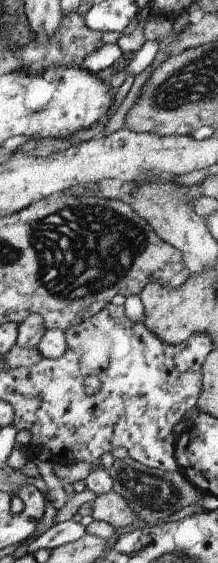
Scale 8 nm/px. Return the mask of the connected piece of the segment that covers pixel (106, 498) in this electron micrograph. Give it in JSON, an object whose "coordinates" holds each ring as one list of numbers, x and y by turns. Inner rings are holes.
{"coordinates":[[116,489,98,495,94,499,92,517,96,521,104,521,116,529,132,525,134,521,138,520,136,513,130,509,128,501,120,493,116,493]]}

